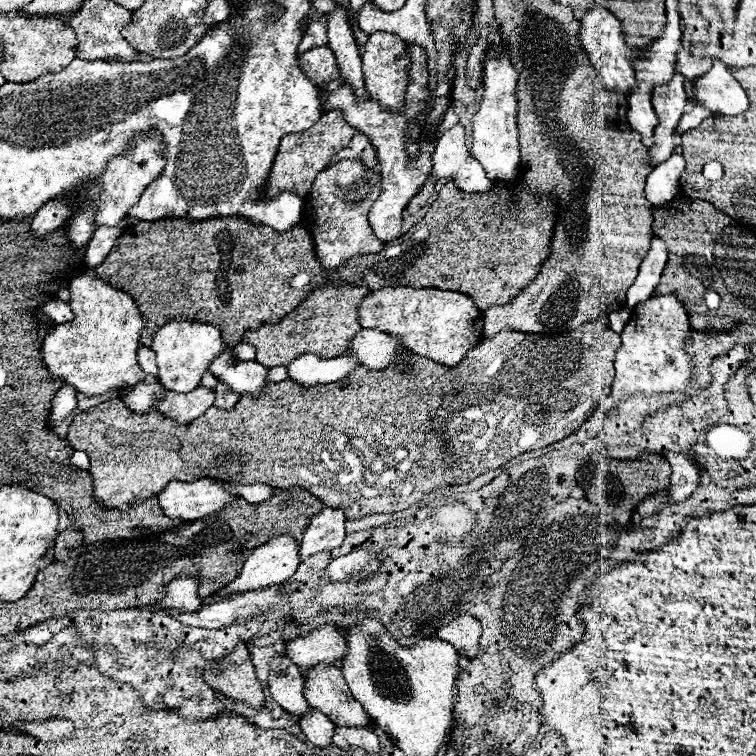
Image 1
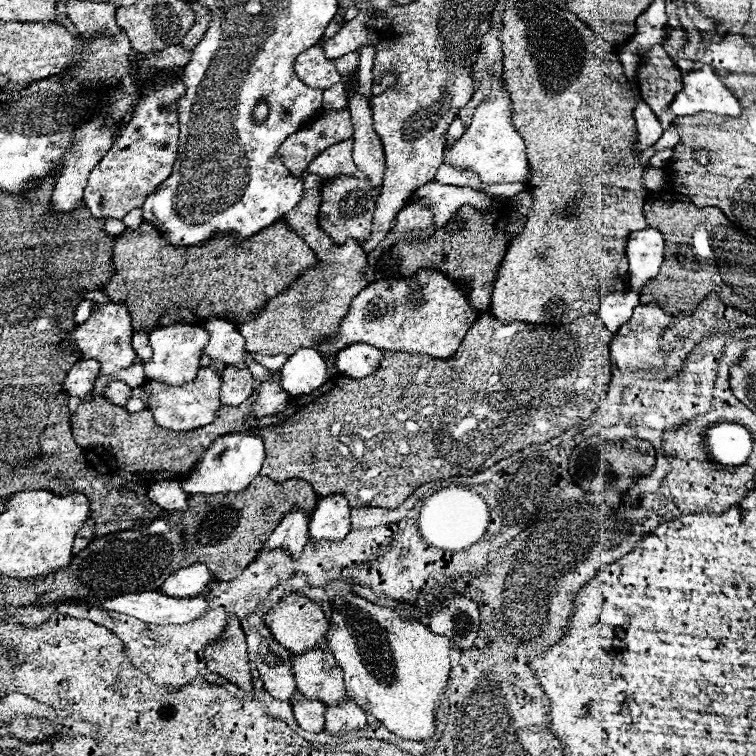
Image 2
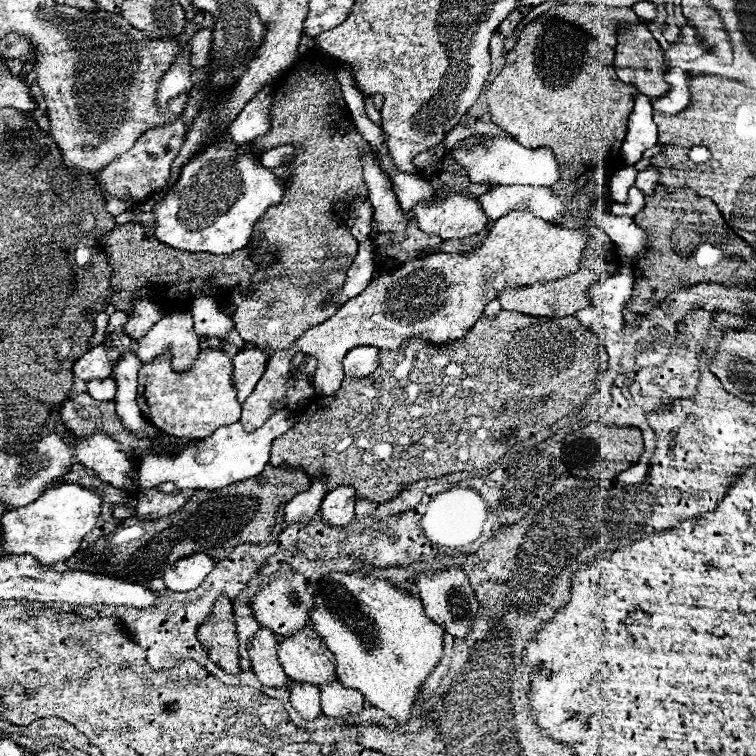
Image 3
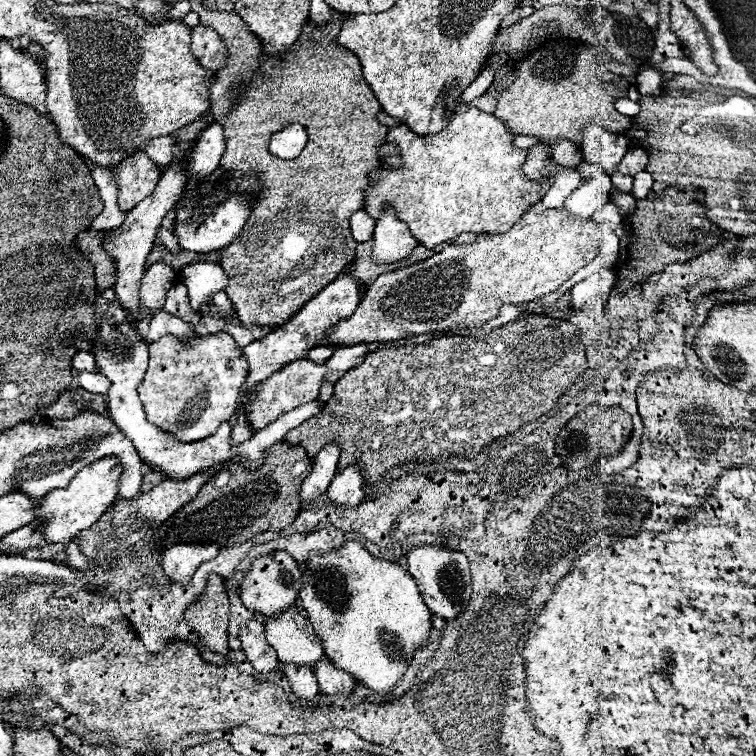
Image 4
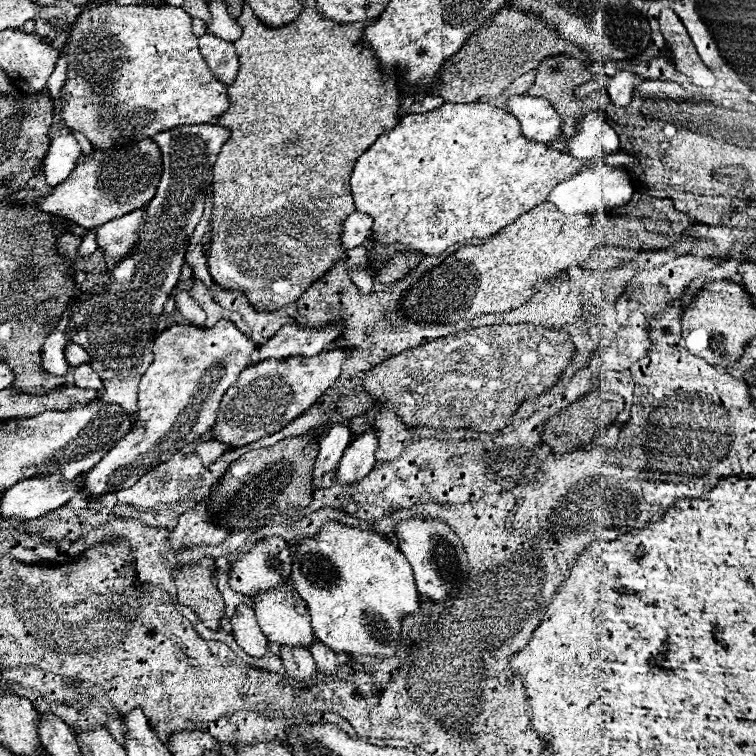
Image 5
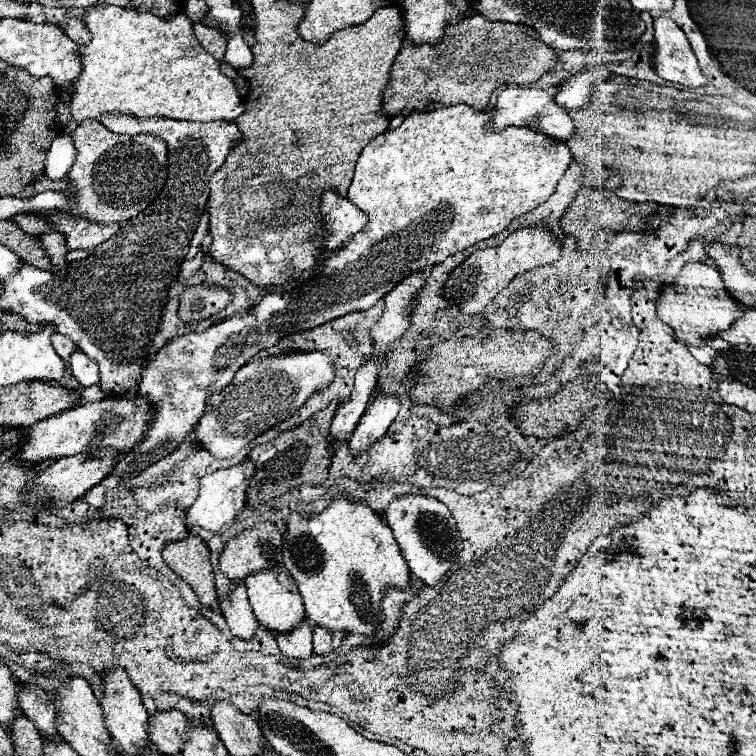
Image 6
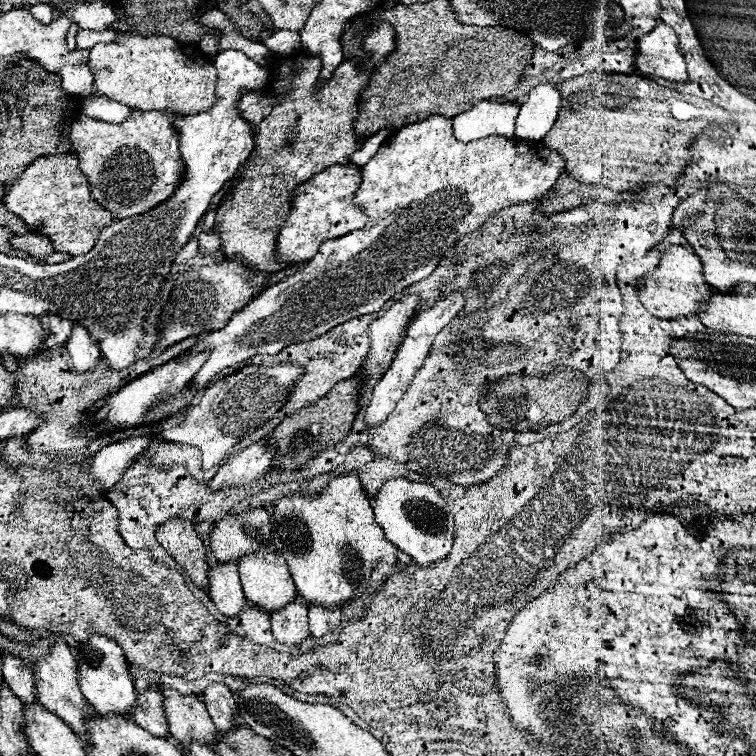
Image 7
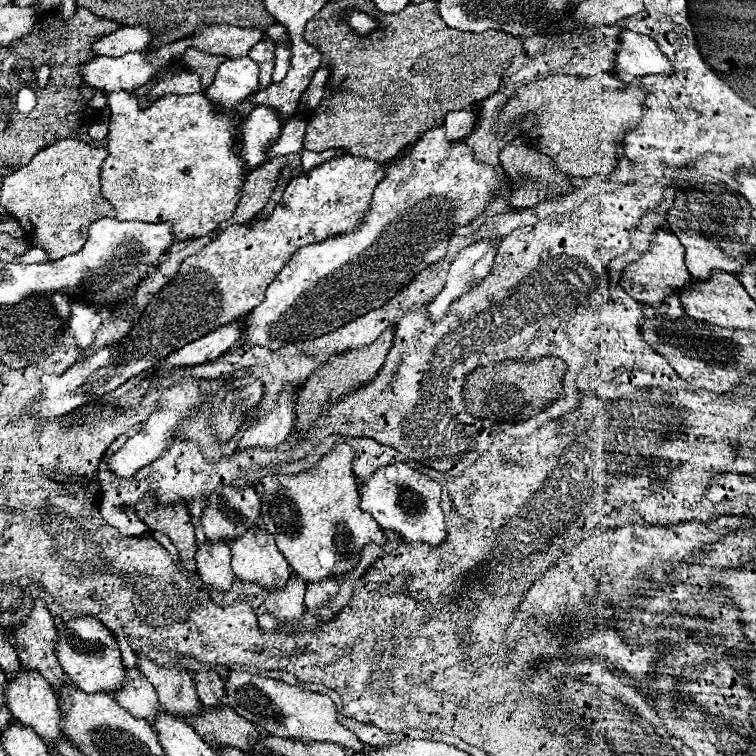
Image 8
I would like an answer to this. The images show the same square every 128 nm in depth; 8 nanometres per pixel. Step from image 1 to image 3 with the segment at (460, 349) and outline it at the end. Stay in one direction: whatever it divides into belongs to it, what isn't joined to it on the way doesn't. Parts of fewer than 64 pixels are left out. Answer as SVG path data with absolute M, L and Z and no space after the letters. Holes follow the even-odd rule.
M512 210L494 222L482 246L474 252L438 252L404 262L396 272L374 278L362 294L344 302L332 318L306 330L292 348L274 352L264 376L242 404L240 424L246 432L254 432L274 410L272 402L284 398L284 376L292 370L292 356L300 352L314 356L318 360L316 392L332 396L344 380L342 358L348 350L362 344L376 346L378 350L396 350L408 338L424 338L434 344L462 338L482 318L486 304L496 300L504 288L524 288L544 280L554 282L576 272L588 244L586 240L588 236L580 228L558 228L528 210Z

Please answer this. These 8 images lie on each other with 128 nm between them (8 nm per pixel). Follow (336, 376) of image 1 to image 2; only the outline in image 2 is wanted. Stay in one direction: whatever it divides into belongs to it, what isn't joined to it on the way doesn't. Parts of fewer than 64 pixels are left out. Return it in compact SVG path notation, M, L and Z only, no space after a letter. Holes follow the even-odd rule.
M314 348L296 350L282 368L284 390L292 396L308 394L328 380L328 366Z

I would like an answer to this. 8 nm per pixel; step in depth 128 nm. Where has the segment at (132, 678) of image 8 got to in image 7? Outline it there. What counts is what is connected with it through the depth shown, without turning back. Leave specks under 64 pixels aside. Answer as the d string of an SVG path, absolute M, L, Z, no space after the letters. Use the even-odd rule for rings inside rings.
M144 690L136 696L136 706L132 708L130 716L142 728L148 728L154 736L168 734L168 720L162 710L162 692L158 690Z

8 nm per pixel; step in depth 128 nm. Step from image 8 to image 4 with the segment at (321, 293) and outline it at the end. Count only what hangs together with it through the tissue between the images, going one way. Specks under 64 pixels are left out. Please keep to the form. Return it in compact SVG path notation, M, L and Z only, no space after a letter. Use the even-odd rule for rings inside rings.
M468 106L464 112L454 112L442 132L420 136L408 126L396 126L388 130L386 142L398 148L402 164L398 168L386 168L384 164L376 166L370 174L370 184L364 190L364 206L372 218L380 218L384 210L394 208L398 220L404 220L410 228L410 234L426 248L438 244L448 244L464 232L486 234L486 232L506 232L520 220L530 208L534 208L546 196L552 180L540 184L524 174L524 160L528 152L514 146L516 134L512 134L504 120L494 114L482 112L480 108ZM218 332L206 338L194 334L188 344L168 334L150 344L150 362L138 394L152 424L176 436L178 442L190 444L212 436L222 422L232 418L246 374L248 360L230 334ZM108 456L98 460L96 464L90 464L88 468L82 468L66 488L60 490L52 490L42 498L42 506L38 506L38 518L40 522L44 522L44 538L50 544L66 544L70 542L78 532L90 528L106 510L108 506L116 500L118 496L118 486L120 486L120 478L122 478L122 470L124 466Z

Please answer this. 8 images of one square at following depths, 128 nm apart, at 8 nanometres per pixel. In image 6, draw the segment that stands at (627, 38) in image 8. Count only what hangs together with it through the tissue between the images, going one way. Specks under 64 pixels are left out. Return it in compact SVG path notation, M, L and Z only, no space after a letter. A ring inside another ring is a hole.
M664 16L654 20L652 68L660 78L686 88L698 88L706 84L684 32L676 26L676 22Z

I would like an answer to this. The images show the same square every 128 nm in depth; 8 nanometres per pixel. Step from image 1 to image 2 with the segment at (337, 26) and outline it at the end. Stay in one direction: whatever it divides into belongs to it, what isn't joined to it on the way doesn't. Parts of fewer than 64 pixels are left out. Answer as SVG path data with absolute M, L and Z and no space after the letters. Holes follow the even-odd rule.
M358 86L350 90L348 110L352 114L352 124L354 124L354 136L352 136L354 164L368 178L376 194L380 194L384 182L384 150L378 134L374 132L370 106L366 98L358 94Z

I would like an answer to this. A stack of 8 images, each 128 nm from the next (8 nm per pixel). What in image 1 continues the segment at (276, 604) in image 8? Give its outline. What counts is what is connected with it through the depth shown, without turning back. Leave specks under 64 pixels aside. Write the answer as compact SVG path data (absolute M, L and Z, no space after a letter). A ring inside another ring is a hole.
M312 710L312 712L304 714L304 716L300 716L298 724L300 724L302 732L308 736L308 740L312 744L316 744L316 746L330 746L332 744L334 724L322 712Z

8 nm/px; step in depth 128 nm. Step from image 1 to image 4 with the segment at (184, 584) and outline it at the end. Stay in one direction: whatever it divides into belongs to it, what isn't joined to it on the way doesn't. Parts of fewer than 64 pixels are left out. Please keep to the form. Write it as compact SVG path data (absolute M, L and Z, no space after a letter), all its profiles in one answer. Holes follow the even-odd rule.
M176 542L166 548L162 566L172 582L186 584L192 572L202 562L212 560L218 552L220 552L218 544L214 546L214 544L196 544L196 542Z

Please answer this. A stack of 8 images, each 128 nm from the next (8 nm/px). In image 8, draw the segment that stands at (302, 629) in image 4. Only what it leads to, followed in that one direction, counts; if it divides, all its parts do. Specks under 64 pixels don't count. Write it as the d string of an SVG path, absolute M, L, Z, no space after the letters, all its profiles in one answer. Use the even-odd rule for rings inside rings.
M252 526L240 538L232 540L228 546L232 550L232 570L234 570L236 578L240 578L244 582L258 582L266 590L268 588L280 588L288 580L290 566L286 562L286 558L278 550L274 536L266 530L262 530L260 526Z

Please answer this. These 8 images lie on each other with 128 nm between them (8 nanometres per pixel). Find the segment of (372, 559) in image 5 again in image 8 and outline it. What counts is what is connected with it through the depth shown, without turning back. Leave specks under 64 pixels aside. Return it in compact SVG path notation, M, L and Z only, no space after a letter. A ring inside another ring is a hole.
M338 442L322 460L306 472L284 476L266 474L256 486L260 492L260 516L294 574L306 582L340 576L356 568L366 544L384 544L382 528L358 506L358 480L352 472L352 450Z

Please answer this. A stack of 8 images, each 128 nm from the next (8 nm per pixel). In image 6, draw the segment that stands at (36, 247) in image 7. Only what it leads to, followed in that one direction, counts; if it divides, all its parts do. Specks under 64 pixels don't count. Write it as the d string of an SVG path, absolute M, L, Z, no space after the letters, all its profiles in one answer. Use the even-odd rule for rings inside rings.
M46 232L46 234L38 236L38 242L48 252L52 264L58 264L58 266L64 266L66 264L66 258L64 256L66 256L68 248L66 248L64 234L60 234L60 232Z

